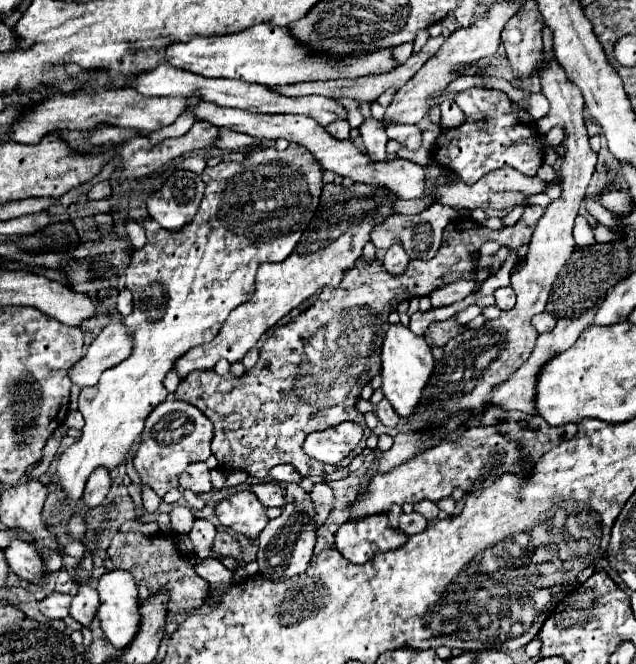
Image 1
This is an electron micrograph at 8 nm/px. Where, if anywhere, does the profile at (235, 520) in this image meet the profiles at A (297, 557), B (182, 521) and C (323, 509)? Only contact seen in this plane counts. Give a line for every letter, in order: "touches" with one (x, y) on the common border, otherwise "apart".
A: touches (263, 529)
B: apart
C: apart

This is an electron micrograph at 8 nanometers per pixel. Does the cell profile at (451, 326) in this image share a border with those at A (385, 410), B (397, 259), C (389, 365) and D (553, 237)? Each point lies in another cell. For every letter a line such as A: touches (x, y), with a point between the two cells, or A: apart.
A: apart
B: apart
C: touches (427, 342)
D: touches (455, 336)

